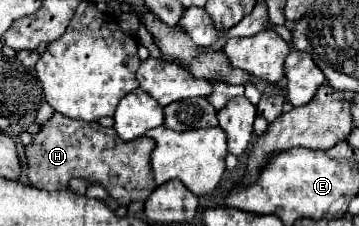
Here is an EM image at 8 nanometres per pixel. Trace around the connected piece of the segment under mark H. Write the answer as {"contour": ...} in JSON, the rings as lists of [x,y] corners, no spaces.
{"contour":[[[53,114],[53,118],[41,126],[39,134],[33,136],[33,144],[25,146],[25,158],[27,158],[27,174],[29,180],[35,188],[41,190],[67,190],[69,180],[73,178],[83,178],[87,184],[101,184],[109,196],[119,204],[119,206],[129,206],[135,200],[147,200],[149,194],[157,188],[151,172],[151,152],[155,148],[153,138],[135,138],[135,142],[123,142],[117,134],[115,128],[103,128],[97,122],[83,122],[83,120],[71,120],[65,118],[63,114]]]}

